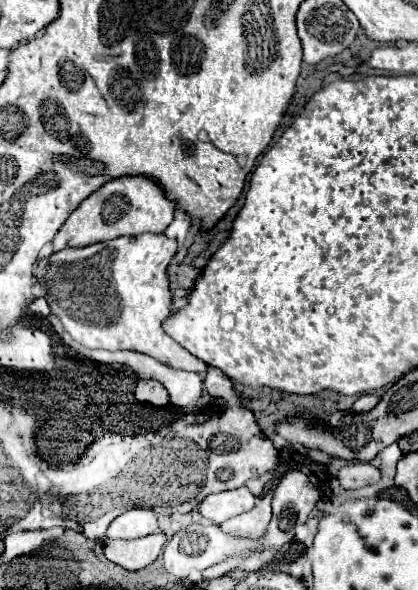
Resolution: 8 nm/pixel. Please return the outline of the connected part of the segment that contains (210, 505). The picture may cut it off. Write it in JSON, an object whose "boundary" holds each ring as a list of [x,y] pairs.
{"boundary":[[[242,486],[240,489],[234,489],[234,491],[220,491],[220,493],[208,495],[198,505],[198,509],[212,523],[224,523],[232,515],[238,515],[238,513],[252,509],[255,503],[256,497],[246,489],[246,486]]]}

